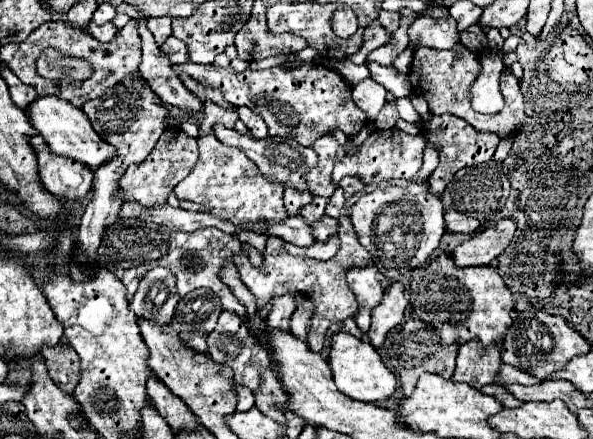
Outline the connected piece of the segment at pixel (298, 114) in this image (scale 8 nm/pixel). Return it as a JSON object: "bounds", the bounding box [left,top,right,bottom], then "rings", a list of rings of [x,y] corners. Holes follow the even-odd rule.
{"bounds":[174,61,368,147],"rings":[[[188,61],[186,65],[174,65],[174,71],[186,71],[202,85],[220,89],[230,105],[244,105],[256,111],[268,125],[270,137],[288,137],[304,147],[310,147],[314,139],[332,131],[342,131],[348,141],[352,141],[352,137],[358,135],[358,131],[368,121],[366,113],[354,105],[350,97],[350,85],[338,73],[318,63],[306,63],[294,69],[270,67],[264,71],[246,69],[244,73],[236,73],[232,67],[196,65]],[[274,103],[280,103],[280,107],[274,107]]]}

